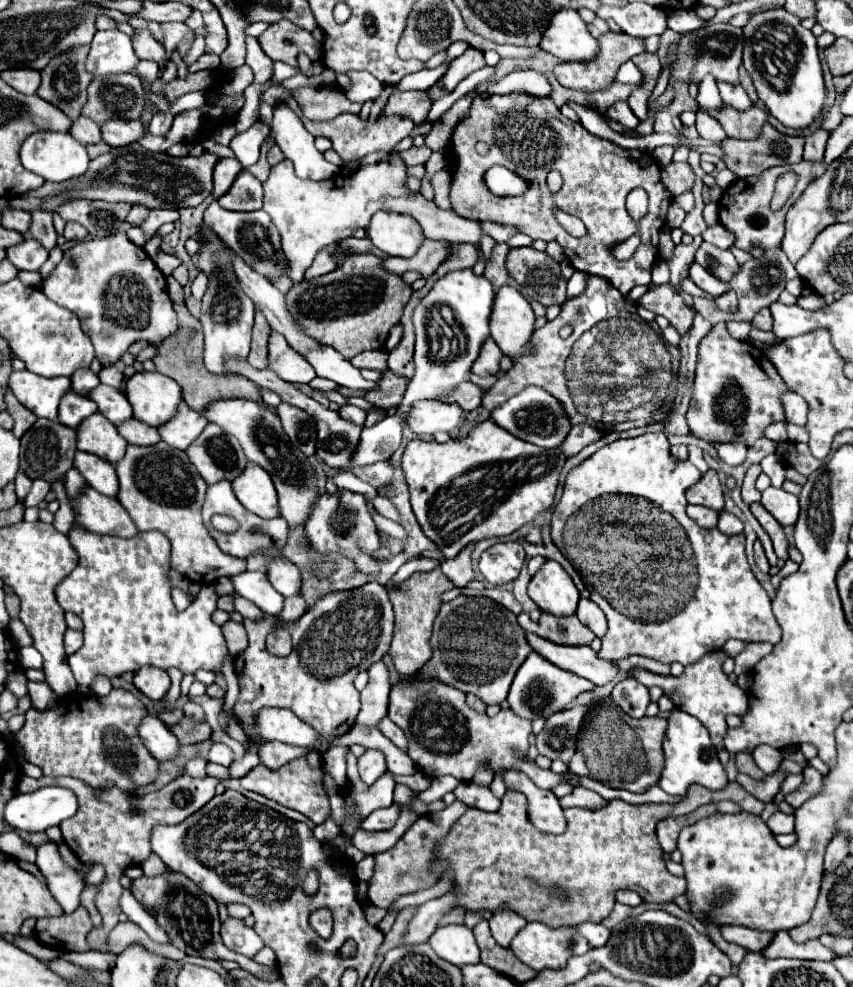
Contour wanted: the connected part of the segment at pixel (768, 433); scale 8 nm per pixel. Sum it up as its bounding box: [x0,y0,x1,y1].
[762,421,786,443]

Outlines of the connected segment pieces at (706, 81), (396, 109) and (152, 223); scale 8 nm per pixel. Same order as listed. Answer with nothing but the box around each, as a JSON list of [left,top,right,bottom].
[[696,75,722,109],[382,91,434,125],[143,209,180,241]]

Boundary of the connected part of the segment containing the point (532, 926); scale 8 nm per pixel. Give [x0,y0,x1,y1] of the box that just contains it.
[510,923,590,971]

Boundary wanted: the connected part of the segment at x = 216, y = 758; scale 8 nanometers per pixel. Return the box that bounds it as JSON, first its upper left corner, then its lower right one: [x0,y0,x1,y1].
[208,743,234,767]

